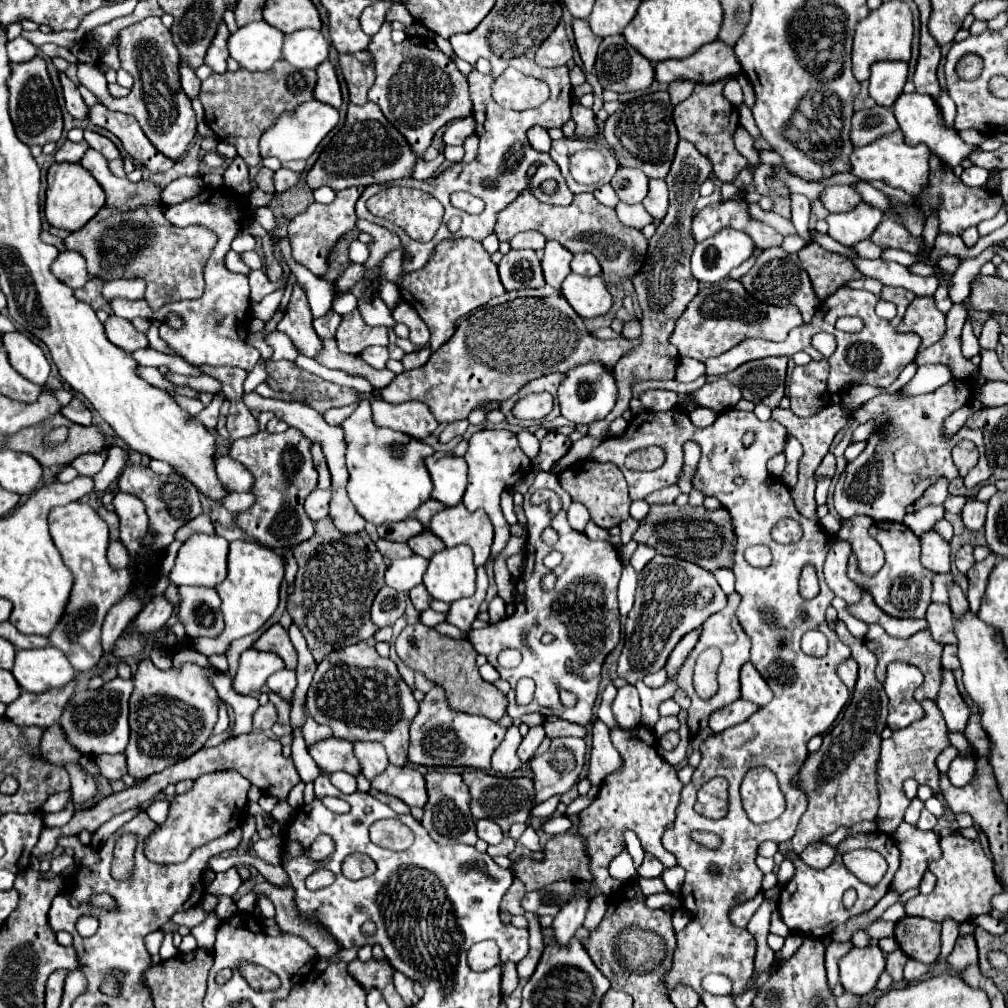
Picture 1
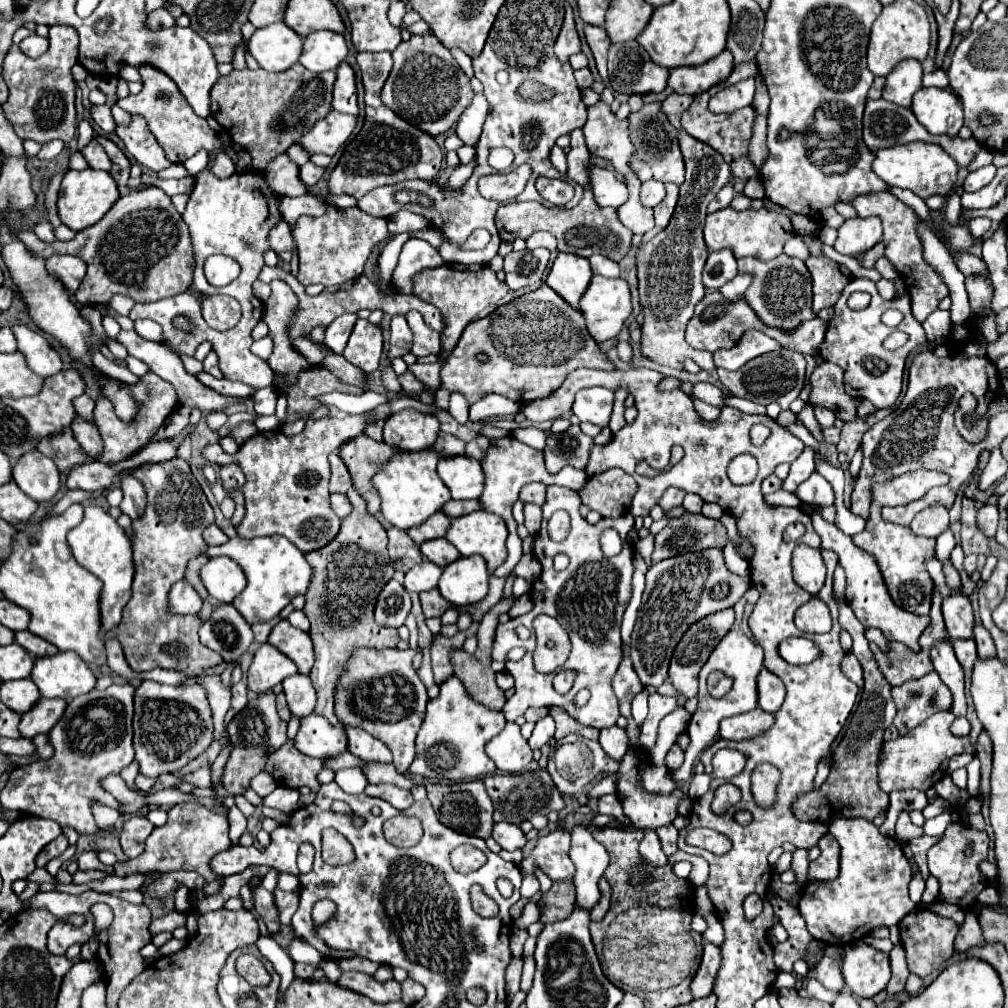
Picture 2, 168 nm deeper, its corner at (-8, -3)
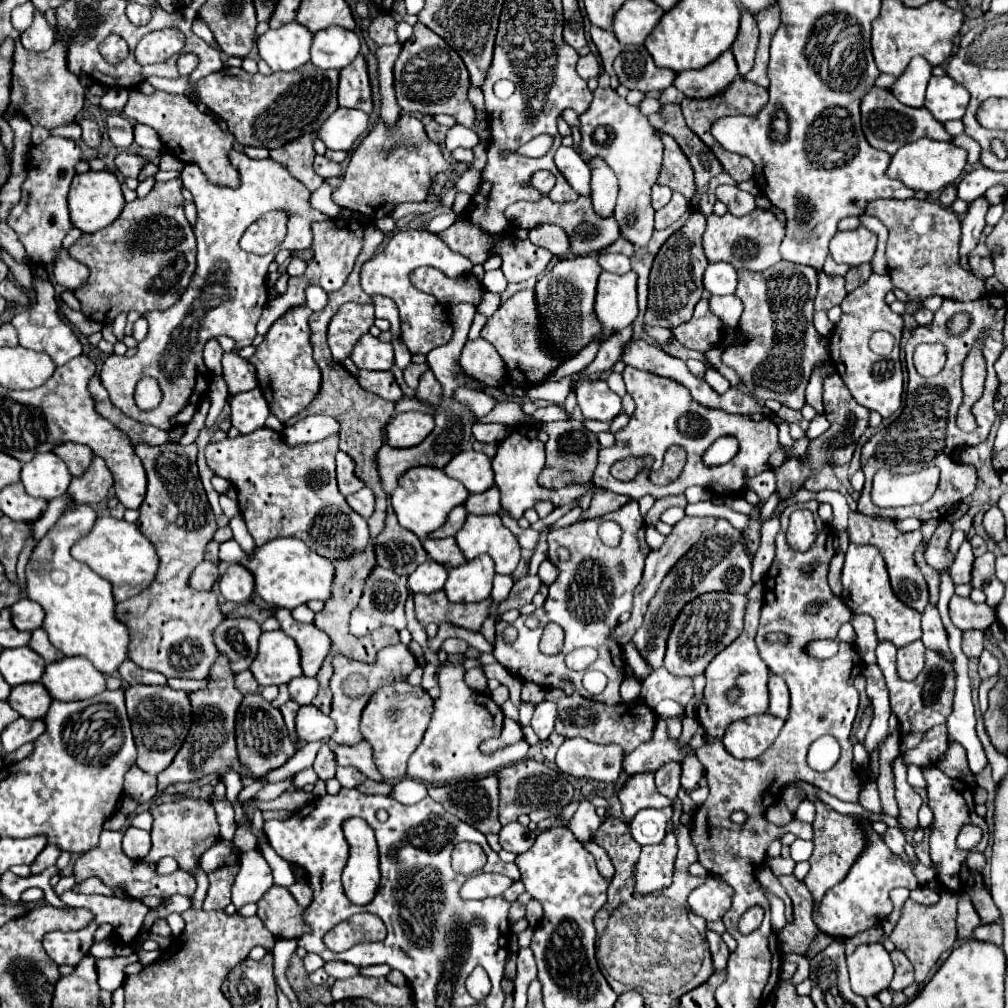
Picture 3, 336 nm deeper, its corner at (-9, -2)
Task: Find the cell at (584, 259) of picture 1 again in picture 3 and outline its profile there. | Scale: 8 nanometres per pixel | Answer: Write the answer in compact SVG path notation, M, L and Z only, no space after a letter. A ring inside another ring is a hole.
M599 254L599 266L613 274L627 274L631 270L631 262L623 254Z

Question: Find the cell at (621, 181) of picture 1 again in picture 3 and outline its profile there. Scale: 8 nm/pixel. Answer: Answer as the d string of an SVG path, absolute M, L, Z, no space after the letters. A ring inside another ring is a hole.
M655 184L655 186L653 186L651 200L653 200L653 208L659 210L659 208L663 208L663 206L671 200L671 190L669 190L667 186L659 186L659 184Z

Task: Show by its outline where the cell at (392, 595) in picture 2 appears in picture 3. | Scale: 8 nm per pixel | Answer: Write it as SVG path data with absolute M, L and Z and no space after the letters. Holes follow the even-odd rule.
M377 566L375 574L371 574L371 578L367 578L367 582L365 582L363 600L359 602L359 606L351 614L351 632L355 636L363 636L363 634L369 634L371 630L381 628L381 626L393 626L397 630L403 630L407 624L407 620L405 620L407 596L409 596L407 578L397 576L395 572Z

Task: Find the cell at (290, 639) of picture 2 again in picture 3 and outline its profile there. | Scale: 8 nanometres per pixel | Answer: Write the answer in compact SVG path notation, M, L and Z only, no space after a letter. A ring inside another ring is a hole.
M277 608L275 618L279 620L281 632L289 634L297 642L299 652L301 652L303 672L307 676L315 676L331 646L327 634L323 634L315 624L301 624L301 622L293 620L291 610L287 610L287 608L283 608L283 610Z

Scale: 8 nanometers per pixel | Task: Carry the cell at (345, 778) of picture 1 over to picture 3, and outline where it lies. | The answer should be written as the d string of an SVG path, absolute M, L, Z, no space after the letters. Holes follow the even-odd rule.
M337 768L337 780L341 782L341 786L345 786L345 788L357 788L357 786L361 786L365 780L367 780L367 776L365 774L361 774L359 770L355 770L355 768Z

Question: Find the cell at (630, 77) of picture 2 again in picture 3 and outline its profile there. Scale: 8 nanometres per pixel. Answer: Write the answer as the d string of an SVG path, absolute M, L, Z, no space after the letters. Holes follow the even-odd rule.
M623 46L615 58L615 74L619 76L621 86L641 92L661 92L669 88L675 80L675 72L655 66L651 54L645 46Z

